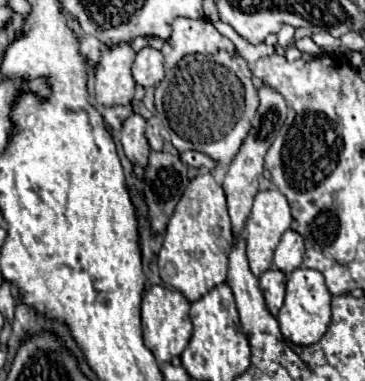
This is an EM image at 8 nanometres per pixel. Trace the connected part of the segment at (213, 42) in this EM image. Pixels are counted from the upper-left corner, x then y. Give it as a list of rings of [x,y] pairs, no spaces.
[[[175,18],[171,26],[173,26],[171,38],[161,48],[167,70],[173,68],[183,56],[193,52],[213,54],[217,50],[229,50],[229,52],[235,50],[233,42],[221,36],[207,18],[201,18],[201,20]]]

